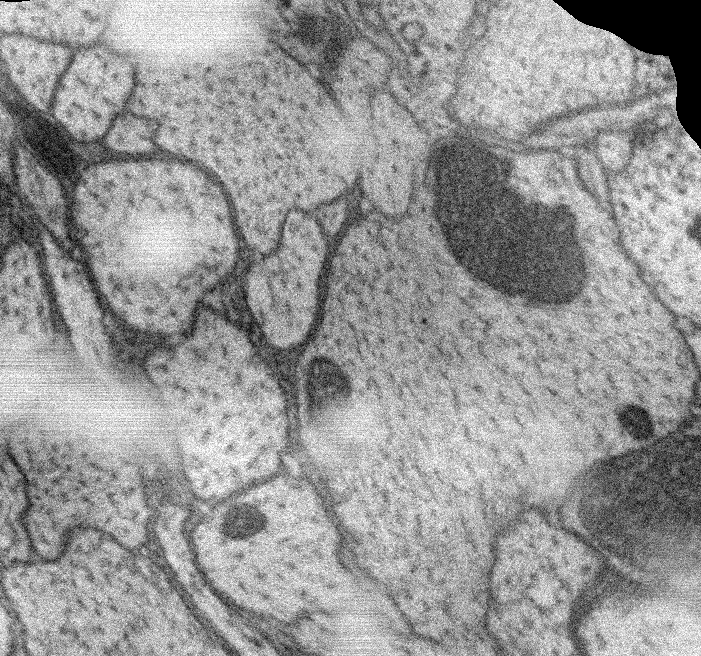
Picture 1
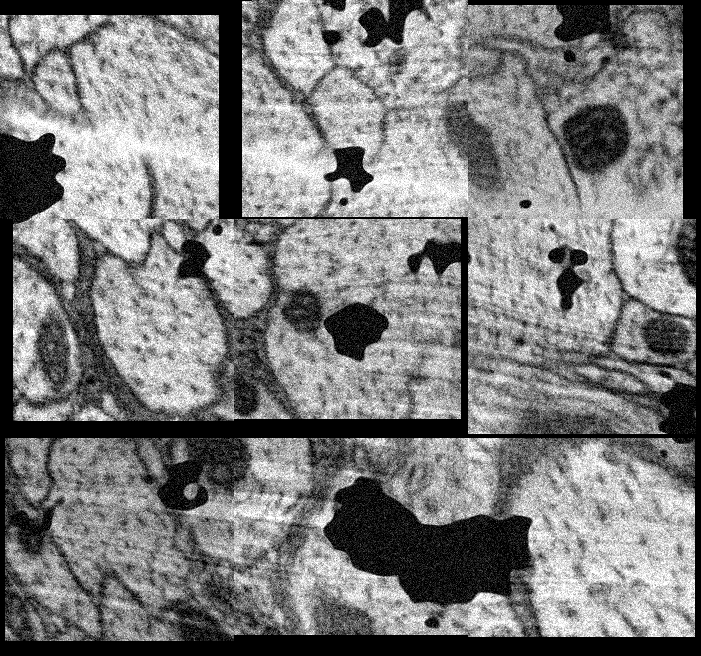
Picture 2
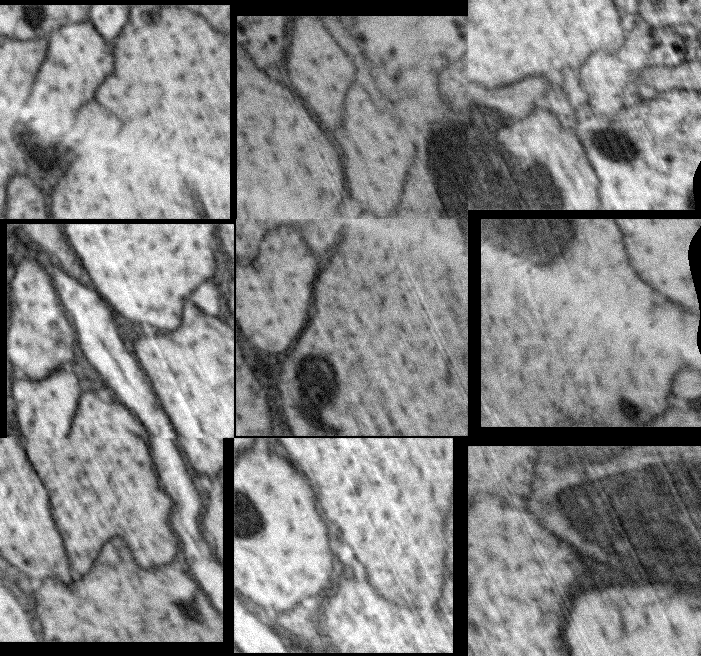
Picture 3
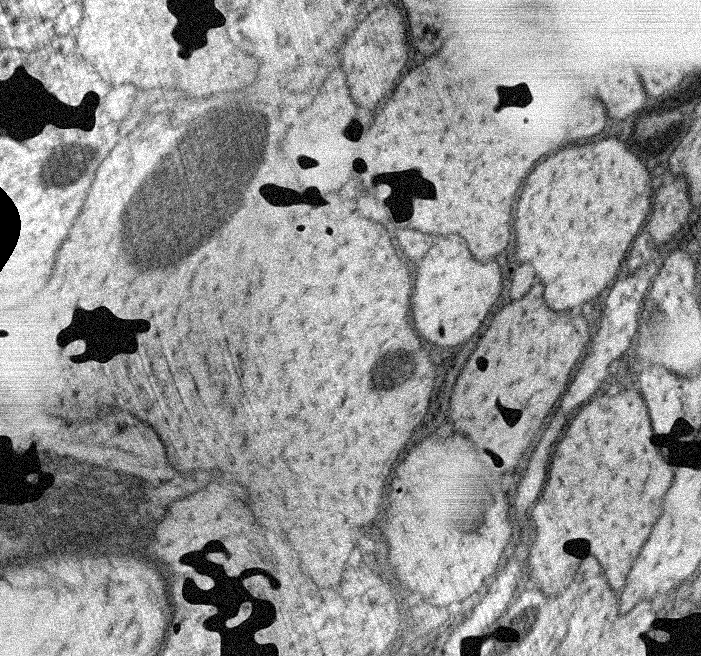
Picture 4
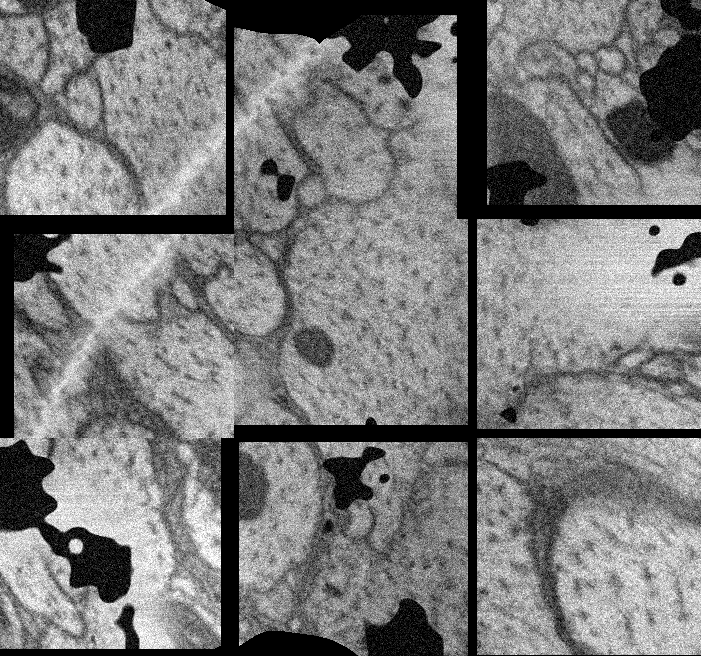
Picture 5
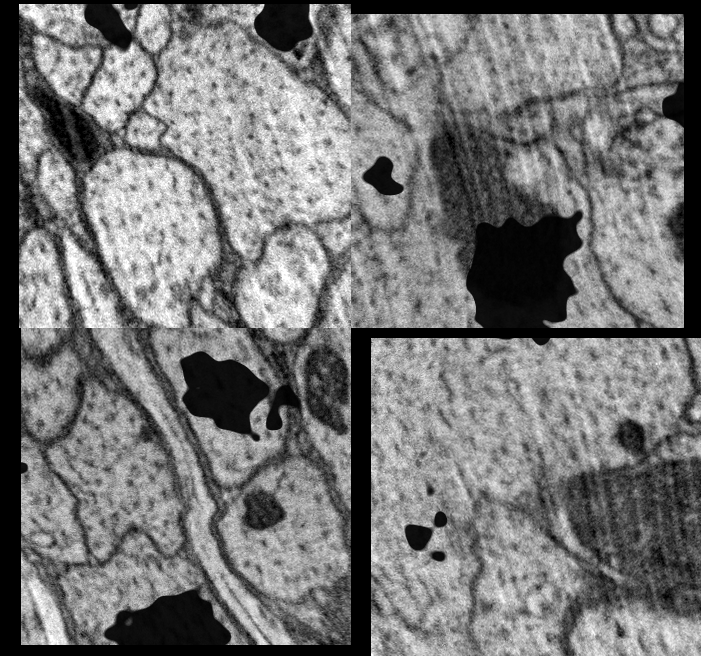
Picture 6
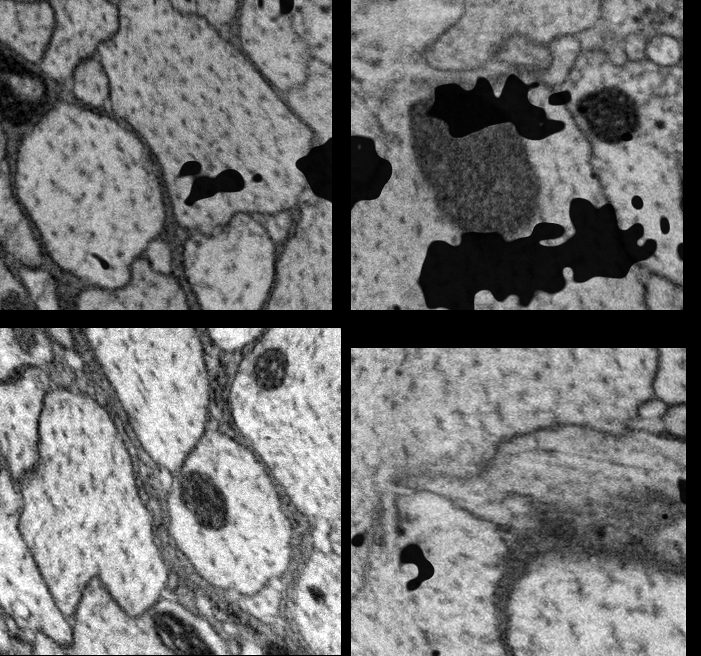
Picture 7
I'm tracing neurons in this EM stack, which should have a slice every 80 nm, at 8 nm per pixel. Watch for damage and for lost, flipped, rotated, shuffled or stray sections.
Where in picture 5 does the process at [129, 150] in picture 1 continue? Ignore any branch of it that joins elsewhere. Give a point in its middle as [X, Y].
[83, 98]

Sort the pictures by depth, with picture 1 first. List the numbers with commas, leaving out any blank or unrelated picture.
1, 6, 3, 4, 7, 5, 2

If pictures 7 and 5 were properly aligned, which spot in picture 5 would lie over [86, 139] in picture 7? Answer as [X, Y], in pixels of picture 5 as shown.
[79, 170]

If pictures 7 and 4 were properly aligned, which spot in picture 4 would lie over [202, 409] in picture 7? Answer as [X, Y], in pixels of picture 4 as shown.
[468, 400]

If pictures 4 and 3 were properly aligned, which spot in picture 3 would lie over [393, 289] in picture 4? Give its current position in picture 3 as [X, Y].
[326, 287]

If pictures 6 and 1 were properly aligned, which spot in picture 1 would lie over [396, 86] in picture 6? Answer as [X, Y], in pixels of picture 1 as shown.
[414, 91]

